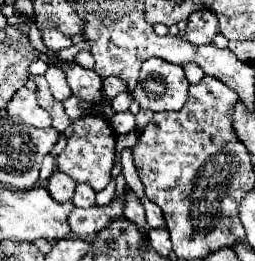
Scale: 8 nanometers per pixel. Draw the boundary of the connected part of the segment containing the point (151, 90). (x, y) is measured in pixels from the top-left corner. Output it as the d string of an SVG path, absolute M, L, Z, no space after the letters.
M149 58L143 62L133 100L139 102L141 110L181 110L187 100L187 88L189 82L181 66L169 64L161 58Z

